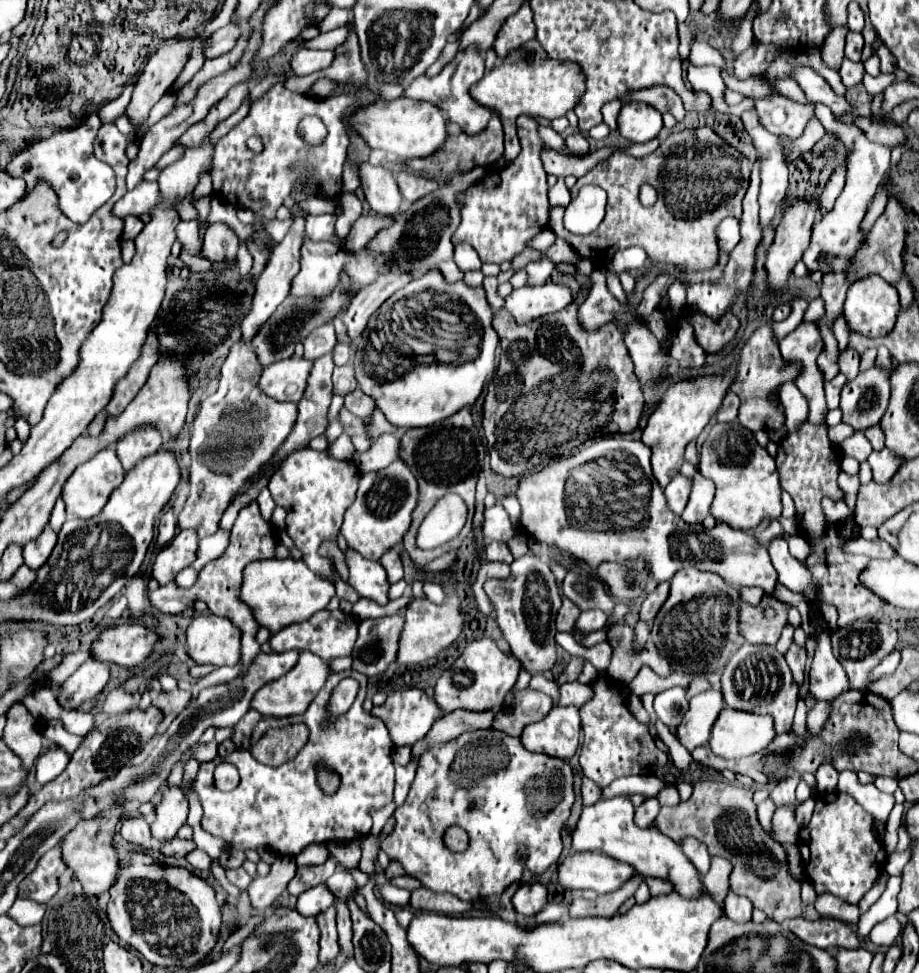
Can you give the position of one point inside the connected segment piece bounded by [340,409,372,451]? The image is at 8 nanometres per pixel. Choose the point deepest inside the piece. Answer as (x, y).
(353, 426)

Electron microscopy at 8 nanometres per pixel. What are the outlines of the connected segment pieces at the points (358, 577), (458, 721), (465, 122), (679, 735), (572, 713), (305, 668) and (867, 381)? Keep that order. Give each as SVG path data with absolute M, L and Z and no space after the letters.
M348 549L346 563L350 569L348 583L356 589L356 593L360 597L368 597L368 599L376 601L378 605L386 605L390 583L386 581L384 567L378 561L370 561L370 559L360 557L352 549Z
M472 711L448 713L448 715L444 715L444 719L440 719L436 723L436 727L432 727L432 731L428 731L424 741L414 745L414 759L418 759L418 755L422 755L424 749L428 749L428 747L442 745L442 743L446 743L446 741L450 741L466 731L488 729L490 725L492 725L490 711L484 711L484 713L472 713Z
M468 47L468 51L458 51L456 57L436 77L414 79L410 87L404 91L404 97L436 103L452 123L456 123L464 133L472 135L472 133L484 131L484 127L488 127L488 119L492 117L492 111L488 107L478 105L468 93L468 87L480 81L482 75L484 75L484 57L480 55L480 51L476 51L476 47Z
M710 689L706 693L700 693L692 697L690 709L684 715L680 727L676 727L676 739L680 745L684 745L690 753L696 747L702 747L710 739L712 723L716 721L720 709L722 709L722 693L716 689Z
M554 707L538 721L524 727L520 741L526 751L568 761L580 743L580 713L576 707Z
M302 651L300 653L300 661L280 679L266 683L252 699L252 709L258 711L262 717L294 717L294 715L302 715L308 709L308 703L314 699L314 695L318 693L318 689L324 685L328 677L328 661L320 659L318 655L310 653L310 651Z
M874 365L860 371L854 381L848 381L842 387L842 421L854 431L864 431L880 423L890 397L888 375L890 369Z

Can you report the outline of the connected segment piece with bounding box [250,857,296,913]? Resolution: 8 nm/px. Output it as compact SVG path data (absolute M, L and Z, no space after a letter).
M278 857L272 863L272 869L266 877L254 879L250 883L250 903L254 907L254 911L264 911L266 907L270 907L278 895L286 889L288 881L294 877L296 873L296 863L294 857Z

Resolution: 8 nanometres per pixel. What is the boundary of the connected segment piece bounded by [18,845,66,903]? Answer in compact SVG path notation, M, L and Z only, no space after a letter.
M60 845L42 855L38 867L20 883L18 897L30 899L36 903L46 903L58 891L58 875L66 869L64 861L60 859Z

